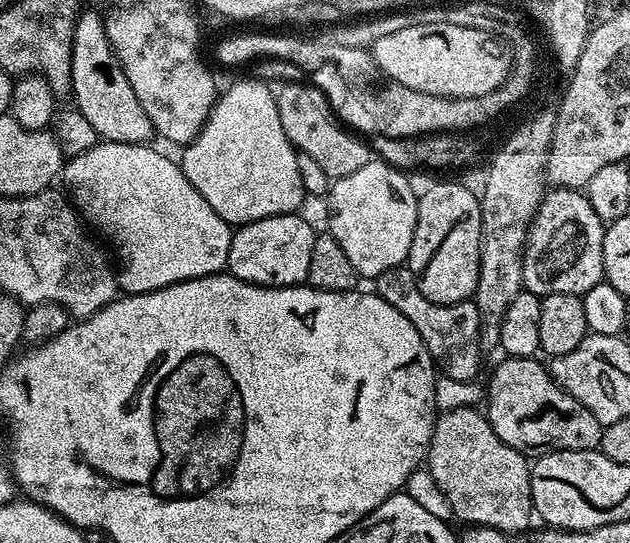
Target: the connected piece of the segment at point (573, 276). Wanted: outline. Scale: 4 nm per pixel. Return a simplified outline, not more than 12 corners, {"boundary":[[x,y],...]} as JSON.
{"boundary":[[552,189],[527,227],[523,290],[584,296],[604,279],[604,220]]}

